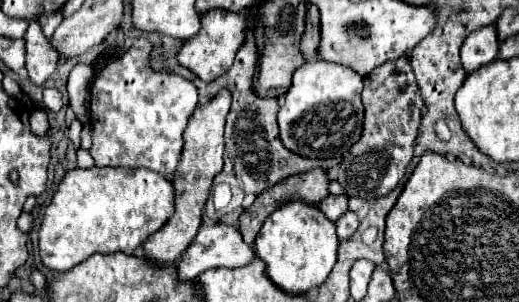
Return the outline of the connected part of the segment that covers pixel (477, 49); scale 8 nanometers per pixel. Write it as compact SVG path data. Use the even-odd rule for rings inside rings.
M494 24L472 32L464 40L462 50L460 50L464 70L470 74L470 72L478 70L480 66L486 66L488 62L496 60L498 58L498 46L500 46L500 40L498 40Z

